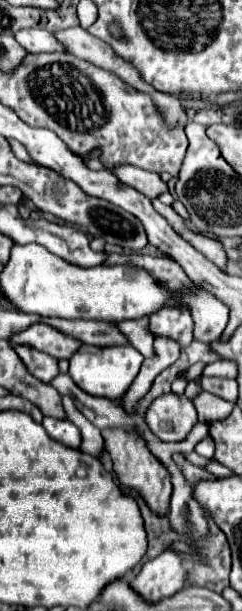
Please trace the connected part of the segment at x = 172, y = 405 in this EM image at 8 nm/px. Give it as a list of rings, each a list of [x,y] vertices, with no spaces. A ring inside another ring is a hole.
[[[161,394],[155,398],[147,412],[145,422],[165,442],[181,442],[197,424],[197,410],[185,394]]]

